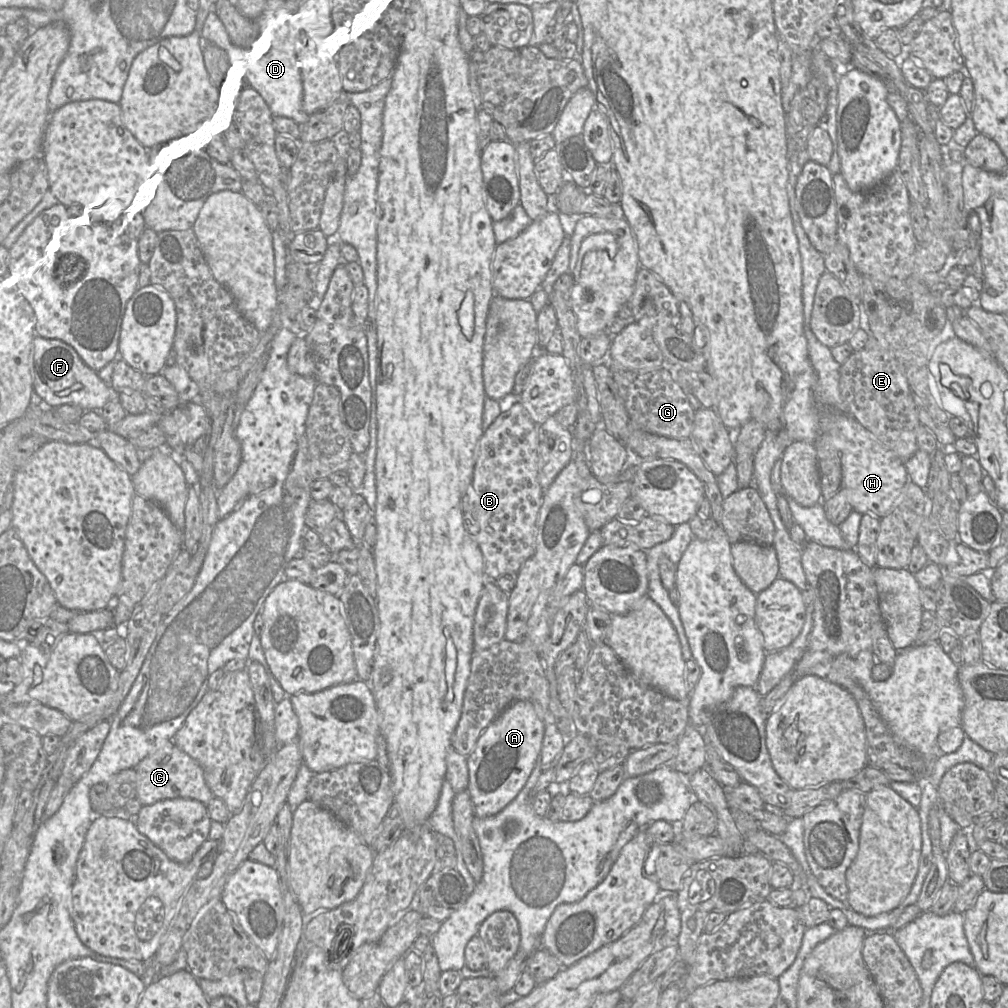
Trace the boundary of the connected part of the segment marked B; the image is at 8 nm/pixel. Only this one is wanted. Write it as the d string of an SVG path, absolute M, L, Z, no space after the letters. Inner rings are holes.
M520 401L501 412L476 445L473 474L460 500L460 512L464 527L482 552L487 579L495 580L507 573L517 573L535 551L536 522L543 501L543 489L538 480L538 461L538 425L530 419Z

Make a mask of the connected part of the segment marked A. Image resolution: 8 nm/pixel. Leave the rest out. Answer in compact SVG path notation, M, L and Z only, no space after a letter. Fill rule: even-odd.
M518 700L508 706L481 734L479 737L475 750L467 756L467 765L469 773L468 789L472 804L474 806L474 813L476 817L485 818L499 813L508 804L510 804L516 796L520 793L525 786L539 756L542 748L544 737L545 722L543 722L538 716L533 705L528 701Z

